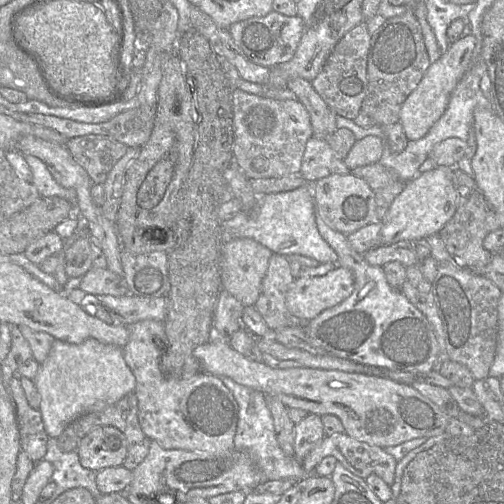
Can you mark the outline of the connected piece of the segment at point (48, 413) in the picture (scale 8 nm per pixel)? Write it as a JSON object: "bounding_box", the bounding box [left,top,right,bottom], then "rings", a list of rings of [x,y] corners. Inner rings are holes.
{"bounding_box":[33,338,136,438],"rings":[[[89,338],[79,344],[55,339],[33,380],[40,394],[39,411],[45,432],[57,438],[77,418],[116,403],[134,392],[136,379],[127,366],[123,348]]]}

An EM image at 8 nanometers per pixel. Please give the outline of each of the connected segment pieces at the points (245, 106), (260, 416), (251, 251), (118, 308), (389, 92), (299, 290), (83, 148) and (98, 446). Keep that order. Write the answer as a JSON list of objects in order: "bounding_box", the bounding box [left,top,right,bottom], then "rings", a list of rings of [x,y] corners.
[{"bounding_box":[232,87,314,179],"rings":[[[238,87],[232,90],[235,140],[233,163],[249,179],[280,178],[300,174],[303,155],[308,140],[314,136],[311,117],[299,100],[279,100],[245,92]]]},{"bounding_box":[220,377,308,481],"rings":[[[220,377],[231,391],[239,406],[234,449],[245,453],[262,476],[262,481],[283,480],[299,481],[308,473],[295,457],[287,456],[277,441],[274,420],[268,407],[268,397],[260,391],[238,384],[228,377]]]},{"bounding_box":[222,238,274,307],"rings":[[[237,238],[222,247],[222,288],[244,307],[255,306],[274,253],[251,238]]]},{"bounding_box":[66,286,167,325],"rings":[[[77,286],[66,292],[69,300],[79,306],[101,305],[116,315],[119,324],[130,325],[141,320],[164,322],[167,311],[166,297],[142,297],[132,293],[116,297],[88,294]]]},{"bounding_box":[360,6,430,153],"rings":[[[411,6],[404,14],[386,19],[371,36],[367,60],[368,89],[360,112],[367,114],[374,125],[380,126],[393,153],[402,152],[409,141],[400,120],[401,107],[430,64],[421,26]]]},{"bounding_box":[286,265,353,321],"rings":[[[336,265],[323,276],[295,279],[286,294],[286,306],[294,316],[311,321],[325,309],[340,304],[353,290],[351,270]]]},{"bounding_box":[65,135,128,184],"rings":[[[86,135],[73,137],[66,141],[65,147],[71,156],[86,170],[93,183],[103,184],[114,165],[125,155],[128,147],[112,137]]]},{"bounding_box":[76,426,127,472],"rings":[[[95,426],[81,439],[76,452],[83,467],[98,472],[122,466],[127,456],[127,440],[113,426]]]}]

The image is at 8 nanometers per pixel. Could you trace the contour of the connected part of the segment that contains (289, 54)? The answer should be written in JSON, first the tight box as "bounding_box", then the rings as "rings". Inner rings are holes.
{"bounding_box":[229,11,304,68],"rings":[[[271,11],[264,17],[251,17],[230,26],[229,32],[236,44],[252,62],[272,68],[292,59],[303,34],[304,22],[300,16],[285,16]]]}

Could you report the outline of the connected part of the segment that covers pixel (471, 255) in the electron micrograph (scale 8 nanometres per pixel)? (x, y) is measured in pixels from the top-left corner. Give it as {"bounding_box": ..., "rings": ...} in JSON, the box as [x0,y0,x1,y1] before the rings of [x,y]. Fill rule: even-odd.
{"bounding_box":[439,167,502,275],"rings":[[[454,167],[452,182],[458,195],[458,206],[453,217],[440,230],[439,236],[458,267],[476,275],[484,275],[494,253],[483,247],[483,240],[502,226],[473,177]]]}

